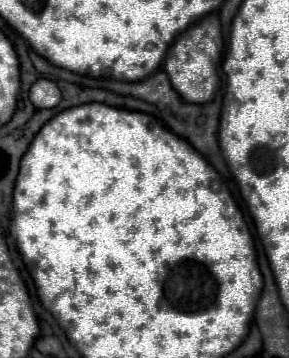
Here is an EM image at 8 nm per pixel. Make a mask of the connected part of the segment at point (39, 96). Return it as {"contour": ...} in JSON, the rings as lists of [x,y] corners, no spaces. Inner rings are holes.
{"contour":[[[38,79],[30,87],[30,101],[36,109],[52,109],[60,103],[60,89],[50,79]]]}

